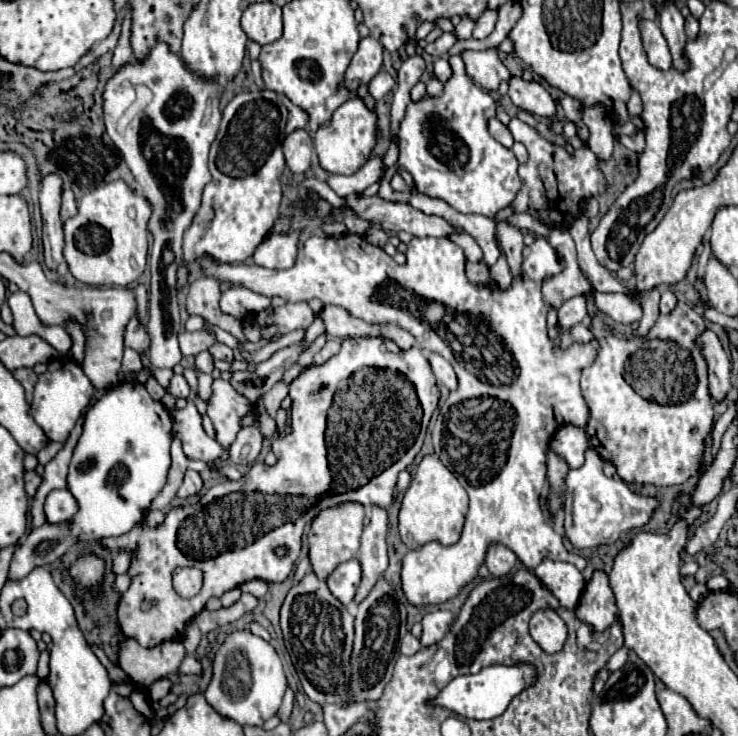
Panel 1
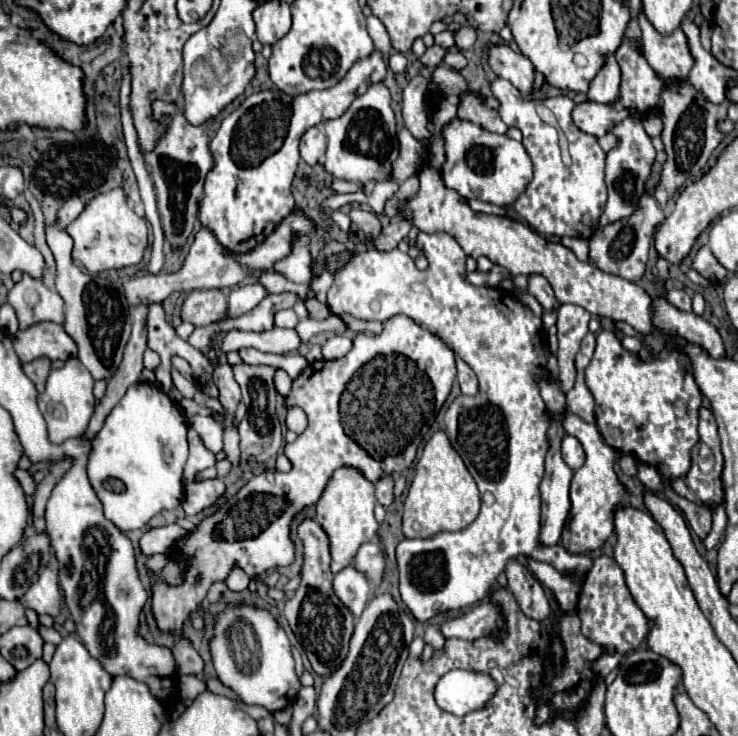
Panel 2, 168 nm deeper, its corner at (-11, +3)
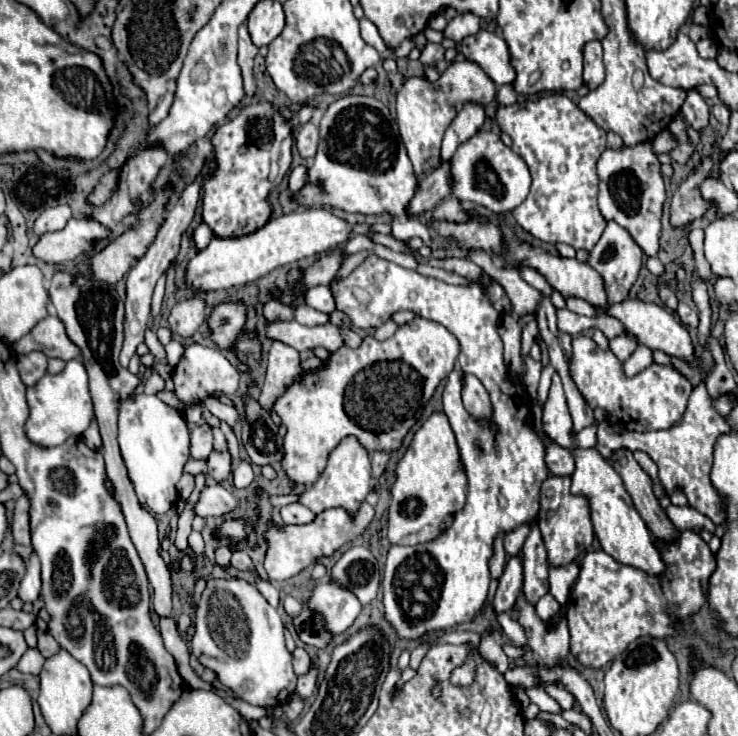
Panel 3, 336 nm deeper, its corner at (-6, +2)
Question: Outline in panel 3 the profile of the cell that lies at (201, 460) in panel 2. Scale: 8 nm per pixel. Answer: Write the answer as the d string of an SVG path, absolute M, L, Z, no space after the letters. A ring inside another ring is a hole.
M196 425L190 433L190 457L208 459L212 453L212 429L210 425Z

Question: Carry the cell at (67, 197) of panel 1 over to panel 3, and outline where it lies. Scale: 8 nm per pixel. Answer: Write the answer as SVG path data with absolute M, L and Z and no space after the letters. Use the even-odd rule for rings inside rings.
M56 205L56 207L50 207L46 209L34 223L34 233L36 235L44 235L48 231L58 231L62 229L68 219L72 217L72 209L68 205Z

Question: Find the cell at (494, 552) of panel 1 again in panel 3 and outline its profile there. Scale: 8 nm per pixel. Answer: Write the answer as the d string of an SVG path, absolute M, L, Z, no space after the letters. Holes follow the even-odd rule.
M520 593L516 599L518 609L518 623L528 633L528 643L532 653L542 663L556 663L566 661L569 651L570 635L565 613L562 614L561 622L555 629L548 629L548 625L536 615L534 603L526 603L526 597Z

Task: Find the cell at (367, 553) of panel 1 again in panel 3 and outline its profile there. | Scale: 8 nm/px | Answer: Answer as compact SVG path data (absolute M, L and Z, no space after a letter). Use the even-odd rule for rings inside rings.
M376 451L370 455L370 461L372 461L372 477L378 479L384 471L386 471L386 465L388 465L388 453L382 453L382 451Z

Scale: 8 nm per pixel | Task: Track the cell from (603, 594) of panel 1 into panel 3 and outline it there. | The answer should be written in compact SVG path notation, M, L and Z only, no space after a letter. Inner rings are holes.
M682 531L680 539L668 547L660 549L662 559L666 563L666 575L662 577L648 577L644 571L626 567L618 561L614 561L604 551L588 551L580 563L582 571L578 581L574 583L570 591L570 603L566 607L566 619L570 627L570 649L574 657L584 667L602 667L614 657L618 657L634 639L638 637L670 637L676 633L674 621L676 619L688 619L690 613L698 611L704 603L706 583L716 567L714 555L710 547L700 539L700 535L692 531Z

